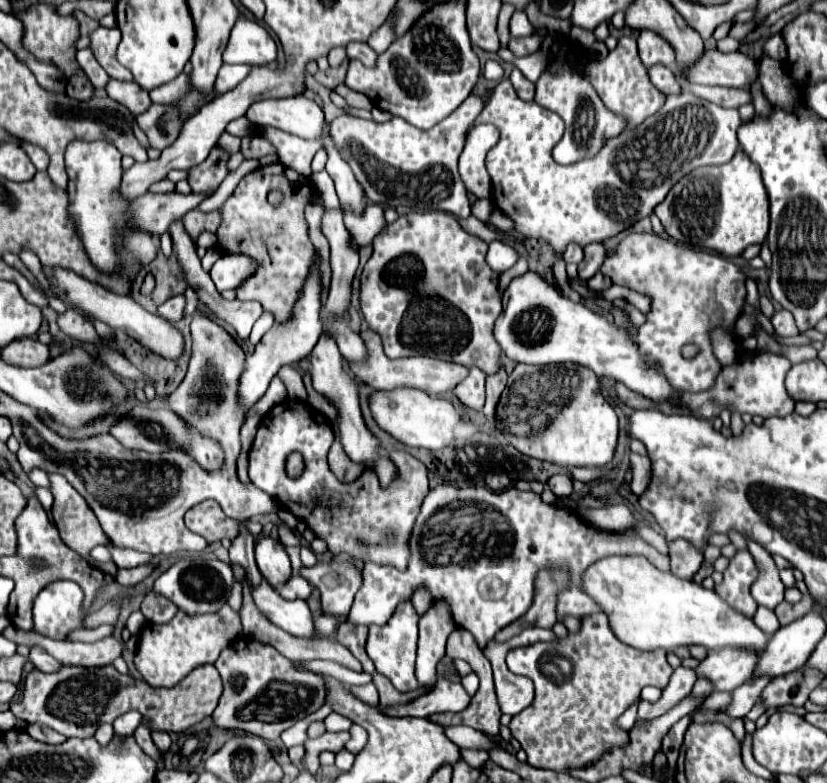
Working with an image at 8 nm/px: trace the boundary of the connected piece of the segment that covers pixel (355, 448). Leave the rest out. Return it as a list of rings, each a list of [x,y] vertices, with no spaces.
[[[320,338],[320,342],[314,346],[312,350],[312,368],[310,368],[310,374],[312,374],[312,384],[314,384],[314,390],[318,390],[320,394],[324,394],[336,408],[338,408],[338,434],[340,434],[340,440],[342,440],[342,446],[346,450],[346,454],[354,460],[354,462],[364,462],[364,464],[376,464],[376,472],[378,472],[378,478],[382,482],[382,486],[388,486],[394,478],[394,464],[388,460],[386,452],[378,446],[378,440],[370,434],[370,430],[366,428],[364,420],[362,420],[362,414],[360,414],[360,404],[358,404],[358,390],[356,390],[356,380],[346,372],[344,368],[344,358],[342,354],[338,352],[338,346],[334,340],[330,338]]]

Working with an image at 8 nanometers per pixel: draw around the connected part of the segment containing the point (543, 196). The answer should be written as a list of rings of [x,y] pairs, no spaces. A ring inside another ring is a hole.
[[[508,78],[494,88],[478,122],[494,124],[500,132],[498,144],[486,156],[486,170],[492,180],[492,204],[514,220],[518,234],[546,240],[556,254],[570,242],[586,246],[616,236],[650,216],[668,190],[694,168],[732,160],[740,150],[736,130],[742,124],[738,110],[722,108],[690,92],[680,92],[668,96],[666,104],[636,130],[624,130],[620,136],[608,140],[594,160],[560,166],[550,152],[564,134],[564,121],[534,100],[520,100]]]

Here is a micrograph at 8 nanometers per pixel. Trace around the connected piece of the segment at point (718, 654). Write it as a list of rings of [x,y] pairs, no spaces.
[[[712,650],[696,668],[698,678],[712,680],[716,690],[736,690],[736,686],[744,684],[752,670],[756,668],[756,654],[748,654],[748,650]]]

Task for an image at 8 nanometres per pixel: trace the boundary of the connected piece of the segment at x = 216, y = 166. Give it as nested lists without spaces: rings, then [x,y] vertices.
[[[214,146],[204,162],[188,168],[188,184],[192,186],[192,192],[216,190],[228,174],[229,158],[230,155],[224,148]]]

